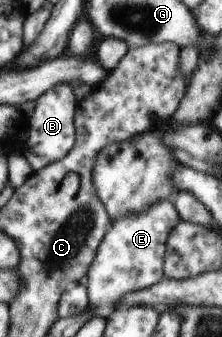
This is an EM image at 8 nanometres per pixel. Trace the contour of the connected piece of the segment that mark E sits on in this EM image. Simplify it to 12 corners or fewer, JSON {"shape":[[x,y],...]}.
{"shape":[[173,200],[112,222],[88,272],[94,314],[164,279]]}

